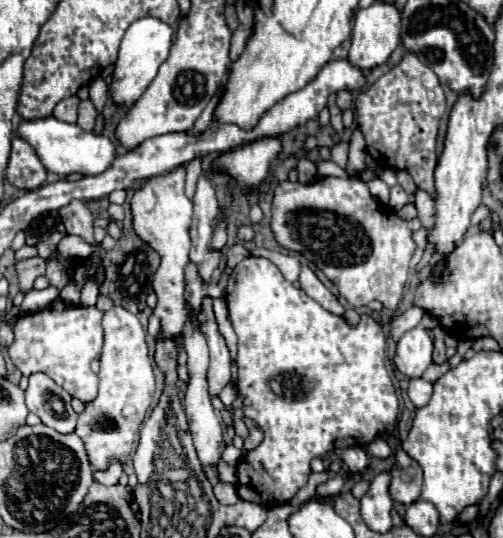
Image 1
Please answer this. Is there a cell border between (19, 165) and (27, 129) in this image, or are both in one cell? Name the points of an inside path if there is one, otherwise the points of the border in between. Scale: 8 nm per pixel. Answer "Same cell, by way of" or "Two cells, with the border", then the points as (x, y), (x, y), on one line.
Two cells, with the border (15, 135), (18, 135), (22, 140), (26, 140), (34, 148), (36, 156), (40, 158), (49, 175)

